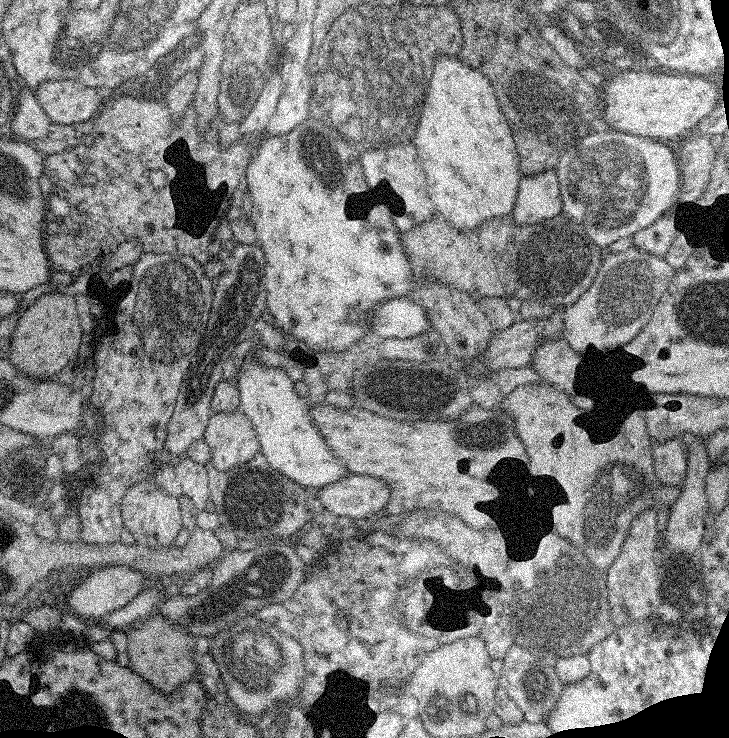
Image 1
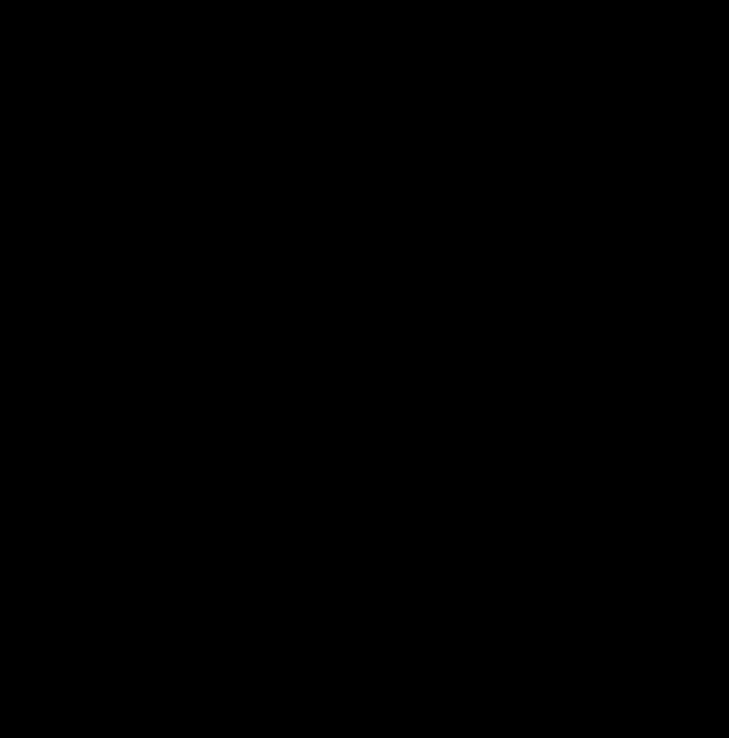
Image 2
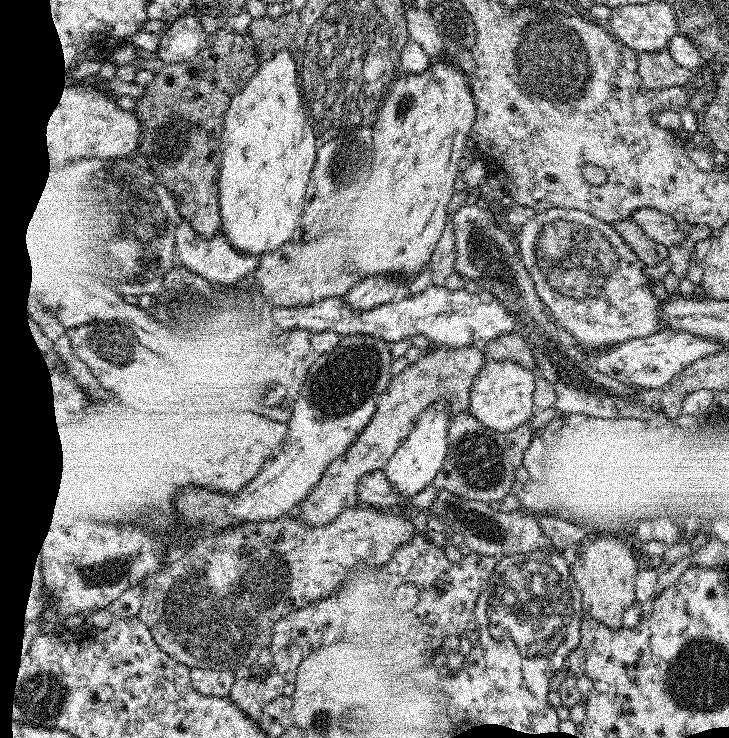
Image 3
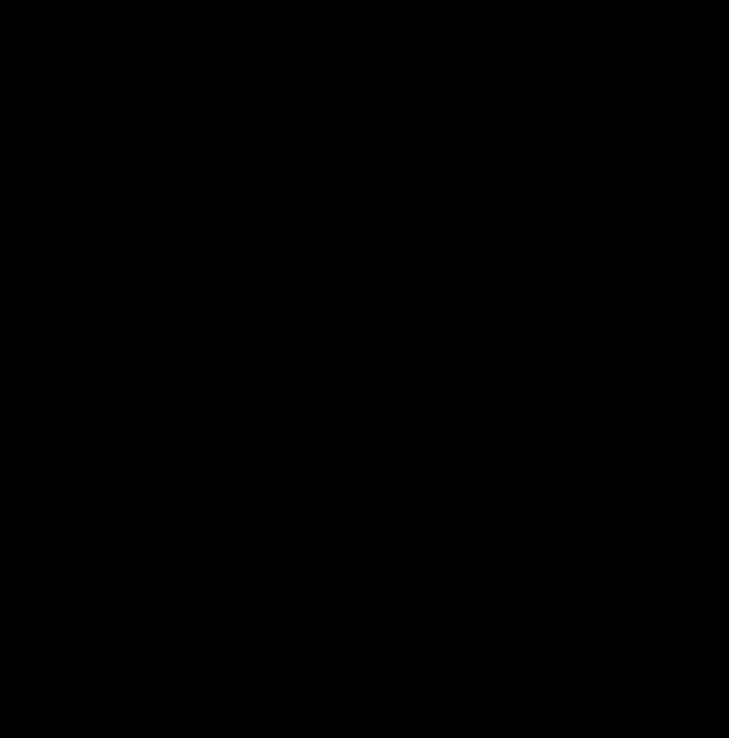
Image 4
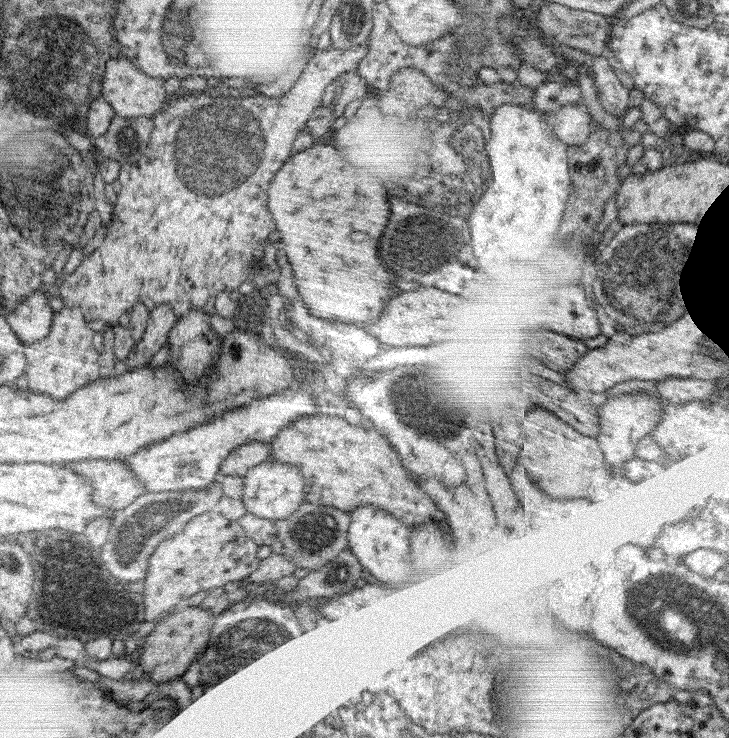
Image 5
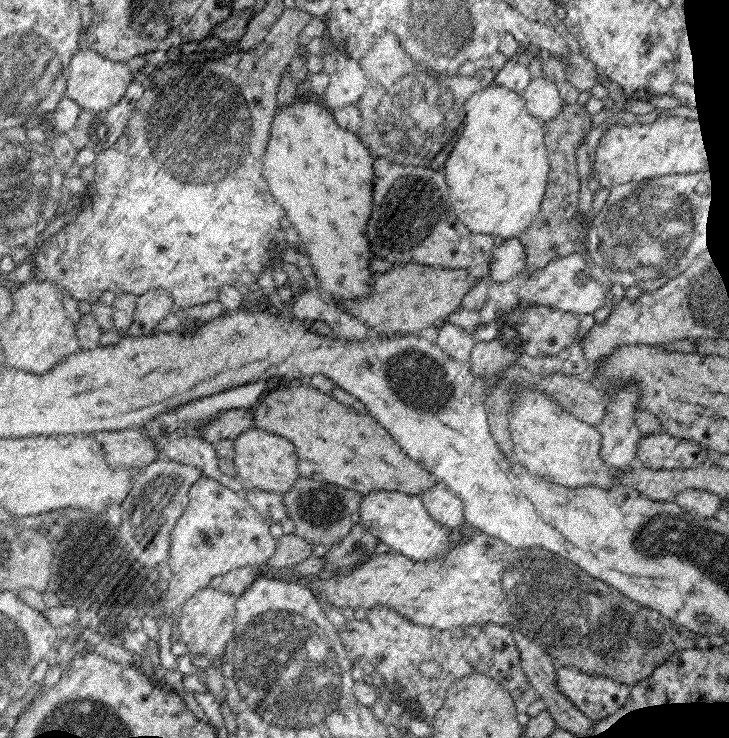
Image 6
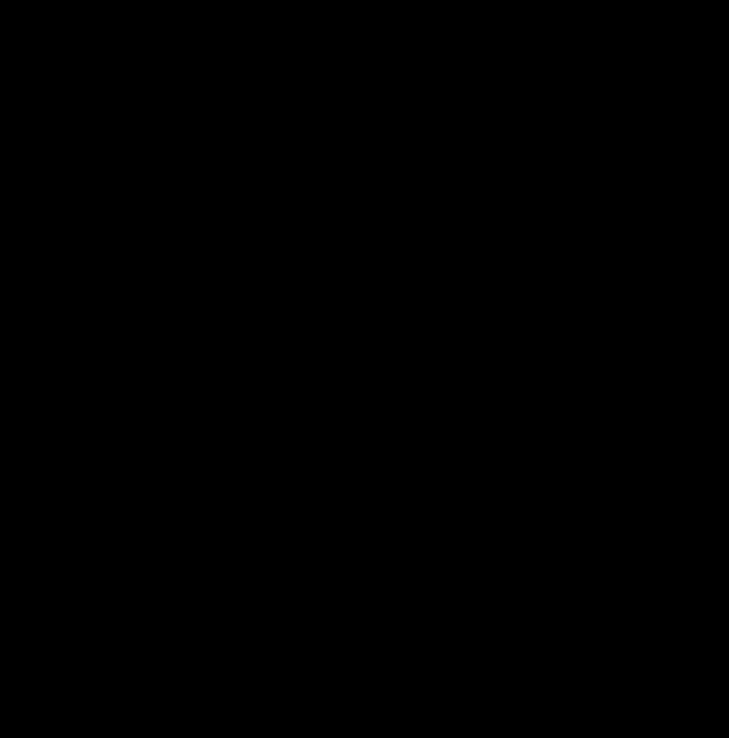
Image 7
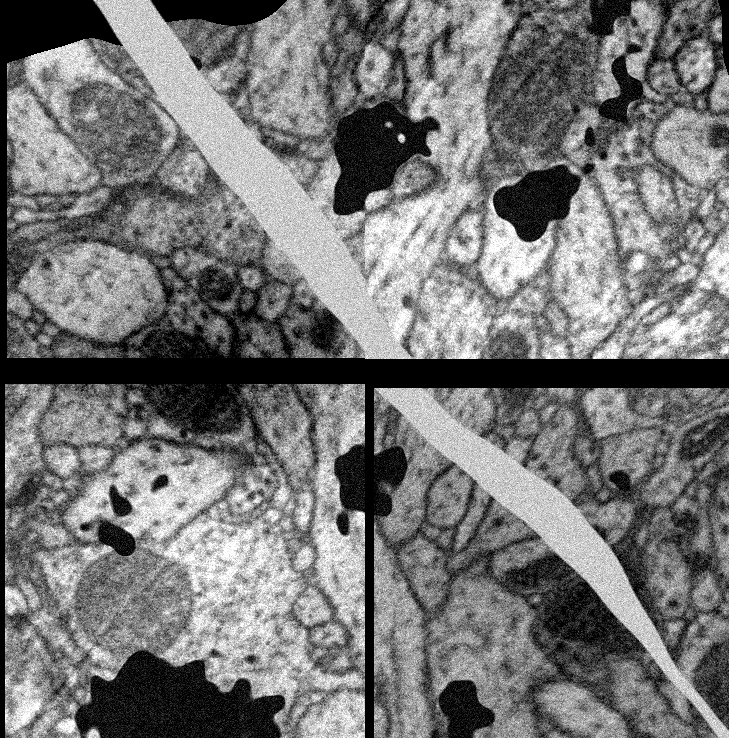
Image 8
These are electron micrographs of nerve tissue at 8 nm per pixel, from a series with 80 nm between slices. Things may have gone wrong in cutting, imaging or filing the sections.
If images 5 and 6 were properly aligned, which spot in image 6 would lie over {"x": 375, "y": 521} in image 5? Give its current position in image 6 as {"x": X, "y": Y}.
{"x": 381, "y": 494}

